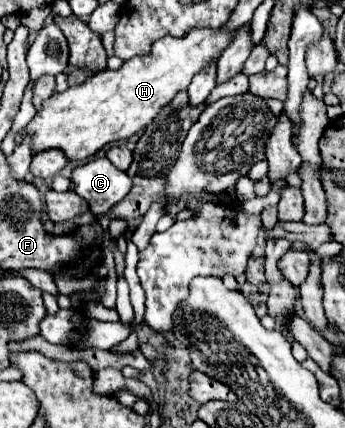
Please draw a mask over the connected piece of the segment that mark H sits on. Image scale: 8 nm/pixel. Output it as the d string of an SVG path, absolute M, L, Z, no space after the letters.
M223 26L217 30L195 28L189 34L185 34L183 38L165 36L161 40L153 42L151 54L135 56L135 58L123 62L123 66L119 70L97 72L87 82L67 88L61 94L53 94L49 100L43 102L43 108L35 114L35 118L23 130L33 136L31 148L37 152L43 152L49 148L61 148L71 162L79 162L79 160L91 158L99 148L103 148L109 142L119 142L119 140L131 138L133 134L145 130L159 116L159 110L163 110L177 96L177 92L187 90L191 84L191 78L199 70L203 70L203 66L209 66L211 62L219 60L219 56L223 54L223 48L227 48L235 40L237 32L239 30L227 30Z

